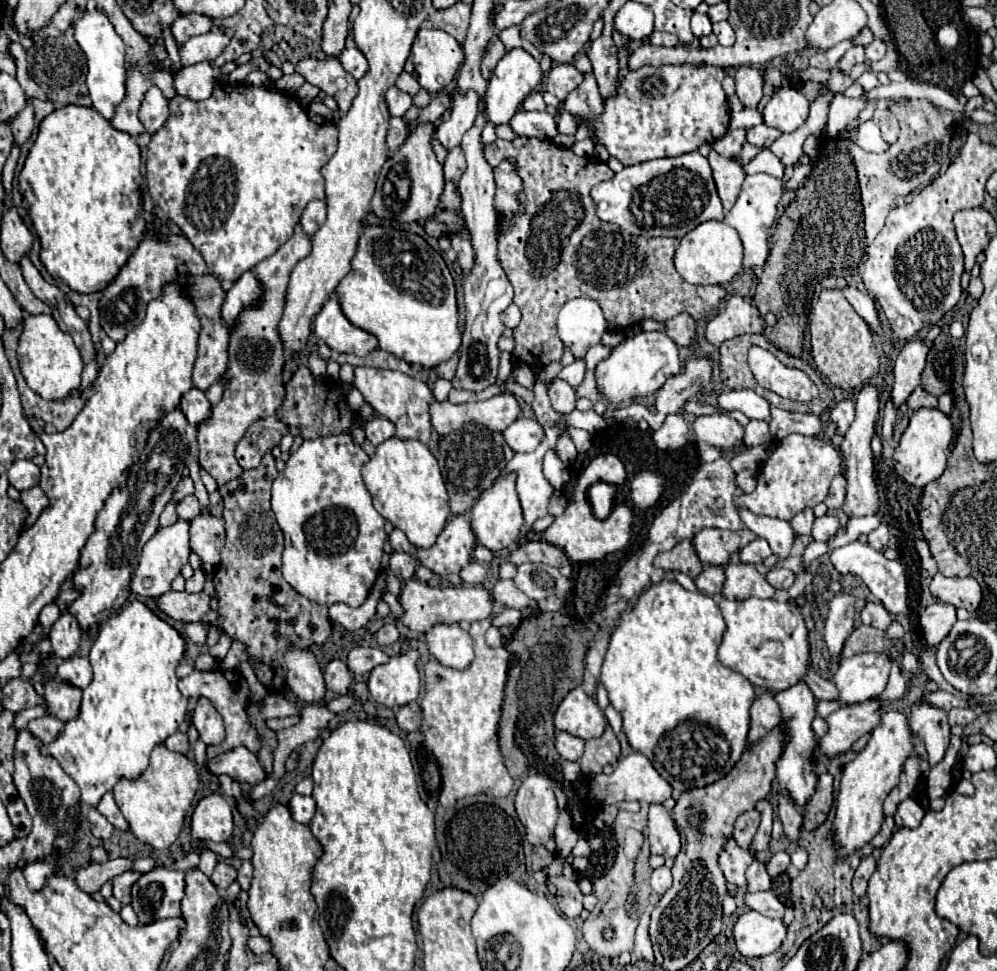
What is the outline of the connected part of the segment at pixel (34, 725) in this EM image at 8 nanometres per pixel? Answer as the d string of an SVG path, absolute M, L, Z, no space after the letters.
M45 715L45 717L39 717L39 719L33 719L29 721L27 725L27 731L31 731L35 737L39 737L43 743L51 743L59 731L63 729L63 723L53 717L53 715Z

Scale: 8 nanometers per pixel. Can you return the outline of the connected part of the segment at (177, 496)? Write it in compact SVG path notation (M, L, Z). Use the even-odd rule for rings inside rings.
M190 477L182 478L177 487L174 489L172 500L175 505L178 504L185 496L194 493L194 483Z

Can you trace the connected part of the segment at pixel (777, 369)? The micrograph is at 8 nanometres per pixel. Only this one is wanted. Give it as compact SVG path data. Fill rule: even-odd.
M751 347L749 365L757 383L767 391L793 401L811 401L817 397L815 383L803 371L781 365L769 351Z

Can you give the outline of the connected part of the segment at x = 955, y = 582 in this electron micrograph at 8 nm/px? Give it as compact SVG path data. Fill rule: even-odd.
M937 573L929 585L933 597L975 613L981 605L981 585L973 577L945 577Z

